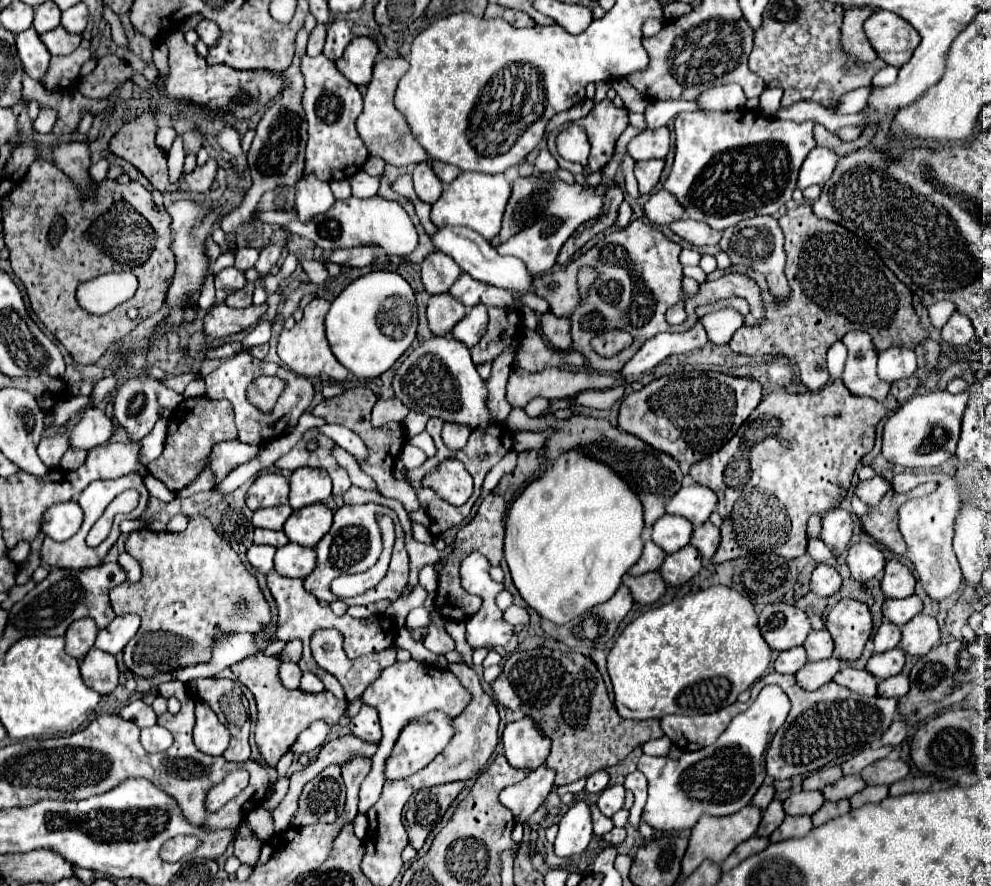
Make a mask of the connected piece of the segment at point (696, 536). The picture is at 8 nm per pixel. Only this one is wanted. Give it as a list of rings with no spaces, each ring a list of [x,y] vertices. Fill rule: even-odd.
[[[705,522],[701,526],[697,526],[691,534],[691,544],[705,556],[705,558],[713,558],[713,554],[717,552],[721,542],[721,534],[719,528],[715,528],[711,522]]]

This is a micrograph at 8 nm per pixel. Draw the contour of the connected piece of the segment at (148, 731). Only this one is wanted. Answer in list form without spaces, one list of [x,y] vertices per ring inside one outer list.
[[[151,726],[151,728],[143,728],[141,730],[141,744],[147,752],[161,752],[167,750],[173,742],[173,736],[169,734],[169,730],[161,728],[161,726]]]

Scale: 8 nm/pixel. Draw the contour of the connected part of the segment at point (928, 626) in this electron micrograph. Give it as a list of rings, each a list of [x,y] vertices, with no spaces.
[[[917,614],[909,624],[903,626],[901,648],[907,654],[925,656],[935,644],[939,644],[939,624],[933,616]]]

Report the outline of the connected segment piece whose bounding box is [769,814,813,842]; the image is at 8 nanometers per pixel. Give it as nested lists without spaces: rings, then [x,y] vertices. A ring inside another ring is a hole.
[[[785,816],[785,820],[781,822],[781,826],[769,836],[771,842],[779,842],[785,838],[795,838],[801,834],[807,834],[813,828],[811,816]]]

